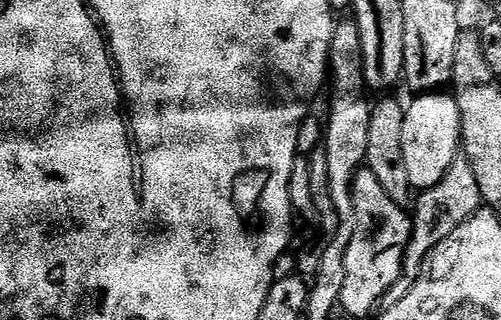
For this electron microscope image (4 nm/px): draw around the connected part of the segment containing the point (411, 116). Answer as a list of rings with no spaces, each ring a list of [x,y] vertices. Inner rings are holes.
[[[424,92],[412,103],[407,103],[402,124],[402,160],[404,174],[413,191],[423,192],[434,188],[458,157],[461,149],[460,113],[455,97],[448,92]]]

